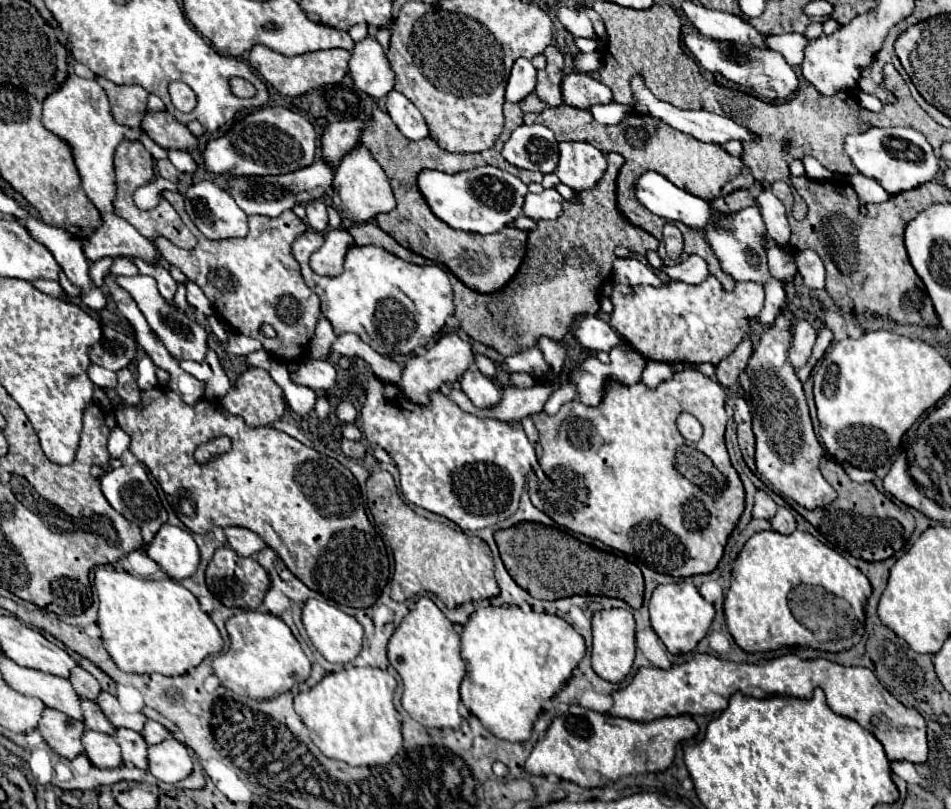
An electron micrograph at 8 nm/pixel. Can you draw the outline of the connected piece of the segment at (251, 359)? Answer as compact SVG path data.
M256 351L246 355L246 361L254 367L263 368L267 371L270 369L271 358L265 351Z

